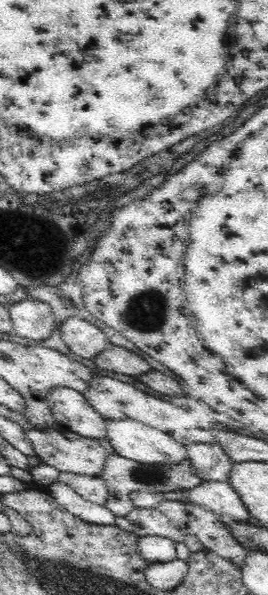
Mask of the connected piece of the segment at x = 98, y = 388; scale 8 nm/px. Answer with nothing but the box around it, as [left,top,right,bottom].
[81,375,213,446]

